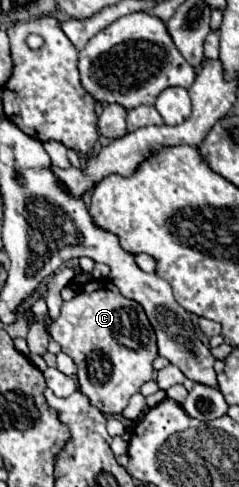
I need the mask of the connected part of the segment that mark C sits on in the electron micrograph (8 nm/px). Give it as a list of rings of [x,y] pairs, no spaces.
[[[93,279],[71,301],[63,303],[59,317],[49,327],[49,335],[75,361],[79,391],[103,415],[121,413],[129,397],[139,393],[145,381],[153,379],[153,359],[157,357],[155,331],[143,307],[123,297],[111,279]]]

